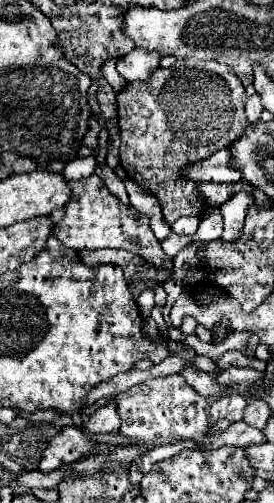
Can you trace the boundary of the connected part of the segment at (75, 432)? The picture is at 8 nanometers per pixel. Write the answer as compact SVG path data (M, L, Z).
M65 426L61 430L61 434L51 438L51 442L43 454L43 460L39 464L39 470L43 474L49 474L63 464L89 456L89 452L93 452L95 448L97 448L97 442L91 442L81 428Z

